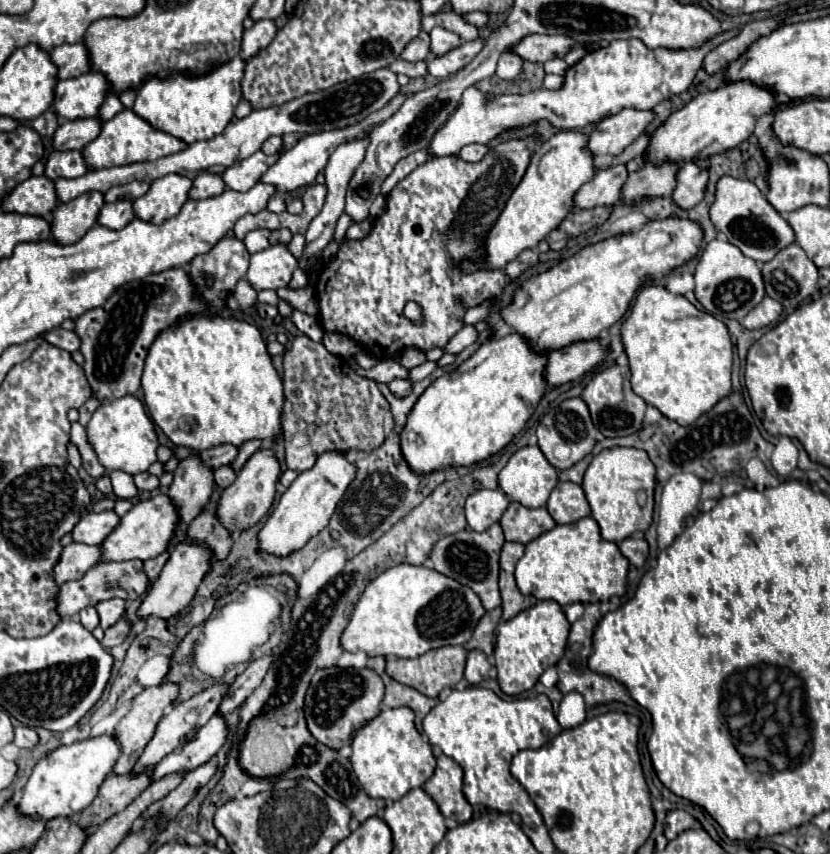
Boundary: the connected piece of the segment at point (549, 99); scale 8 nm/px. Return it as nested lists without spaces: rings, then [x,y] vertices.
[[[729,29],[725,35],[717,35],[709,47],[701,47],[701,51],[653,51],[637,43],[637,39],[615,39],[605,49],[589,51],[577,65],[569,67],[565,83],[557,91],[539,89],[529,95],[501,95],[489,99],[471,85],[465,89],[461,105],[431,139],[429,153],[431,157],[457,155],[465,143],[489,143],[505,129],[529,125],[539,119],[549,119],[557,129],[583,129],[625,107],[653,109],[671,95],[683,93],[693,83],[705,55],[737,33],[739,29]]]

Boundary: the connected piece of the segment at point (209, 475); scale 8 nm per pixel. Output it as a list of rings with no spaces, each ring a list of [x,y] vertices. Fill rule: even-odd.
[[[191,453],[187,459],[179,461],[175,469],[175,479],[167,491],[167,495],[173,499],[175,507],[179,509],[181,523],[177,525],[177,537],[173,543],[179,543],[189,525],[189,519],[209,503],[213,491],[213,469],[203,465],[201,457],[197,453]]]

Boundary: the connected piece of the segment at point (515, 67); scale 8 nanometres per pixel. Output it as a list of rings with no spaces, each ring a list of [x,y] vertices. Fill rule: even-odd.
[[[503,51],[497,61],[497,77],[501,79],[515,79],[521,71],[523,59],[513,51]]]

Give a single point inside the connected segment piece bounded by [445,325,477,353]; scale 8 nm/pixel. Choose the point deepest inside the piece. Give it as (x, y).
(467, 335)

